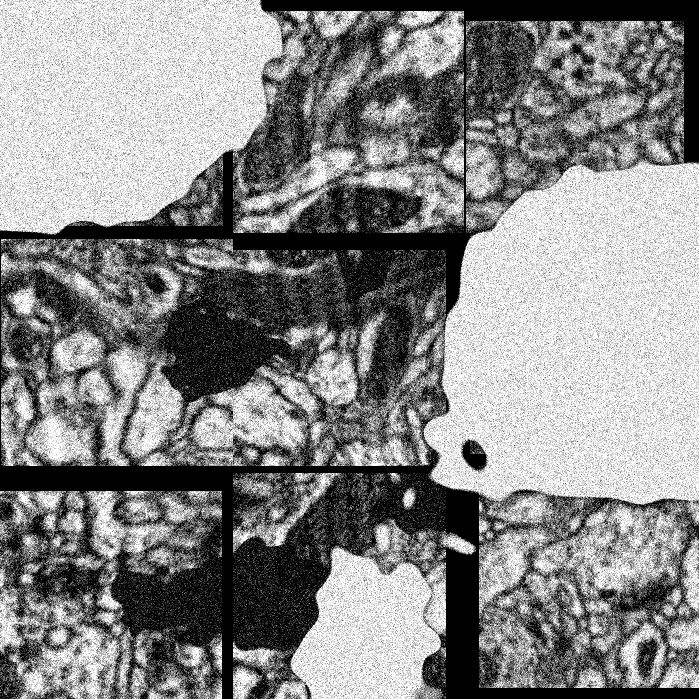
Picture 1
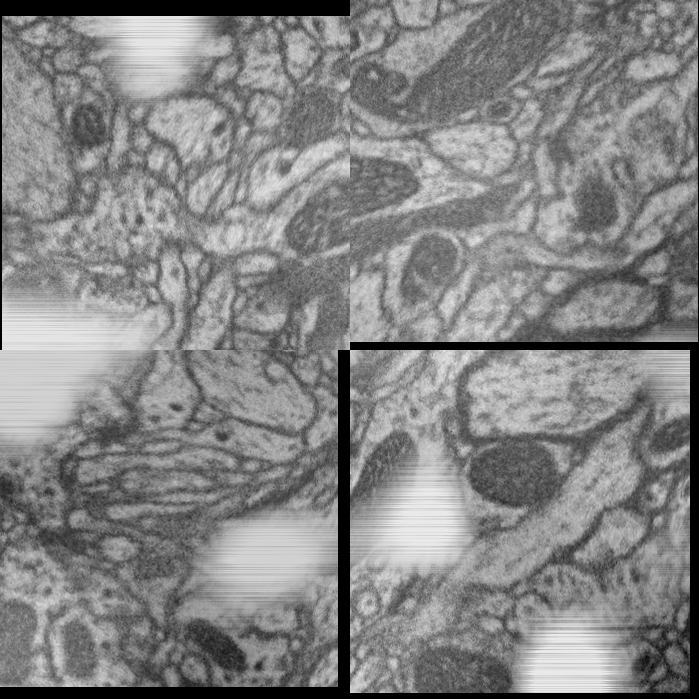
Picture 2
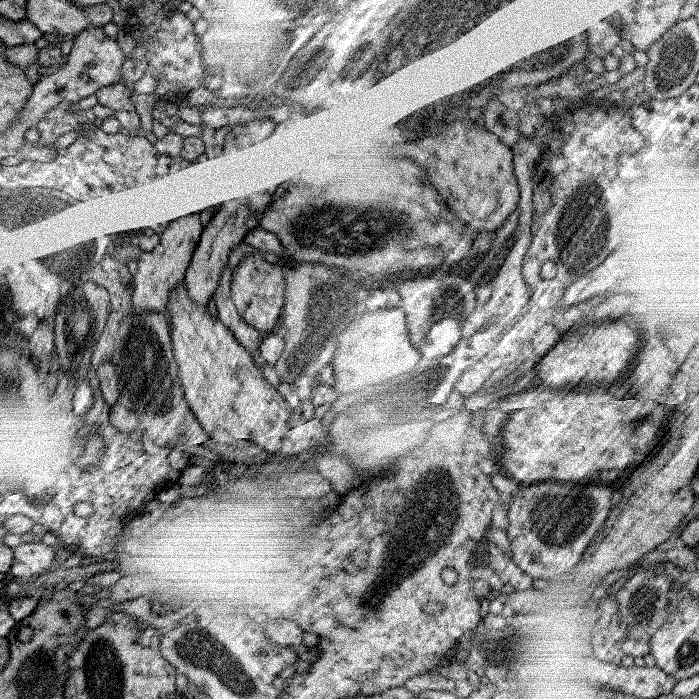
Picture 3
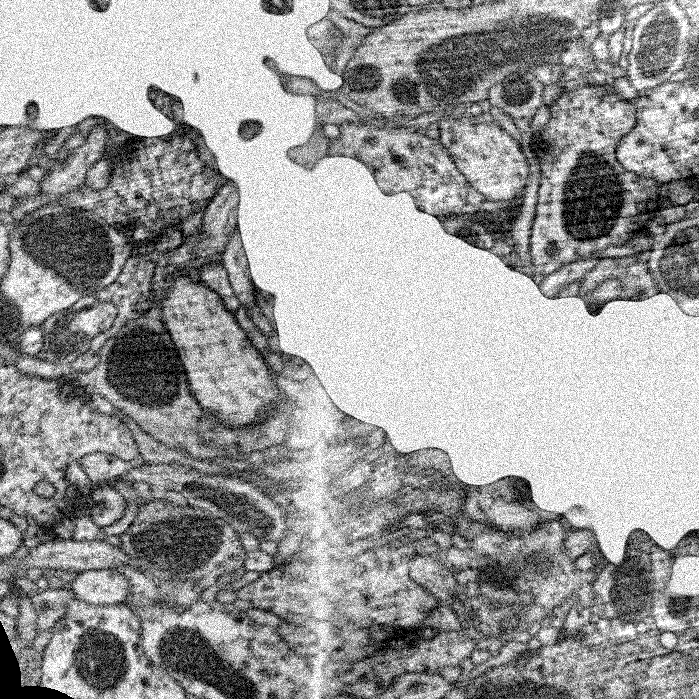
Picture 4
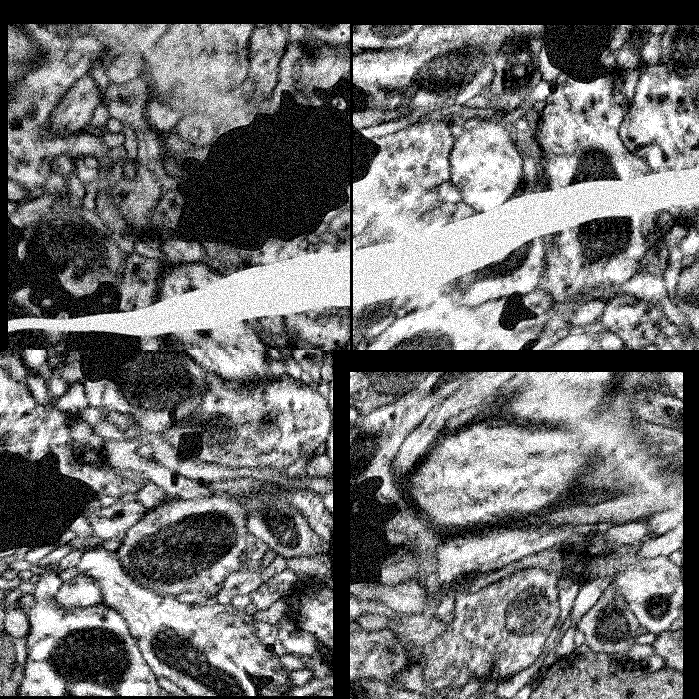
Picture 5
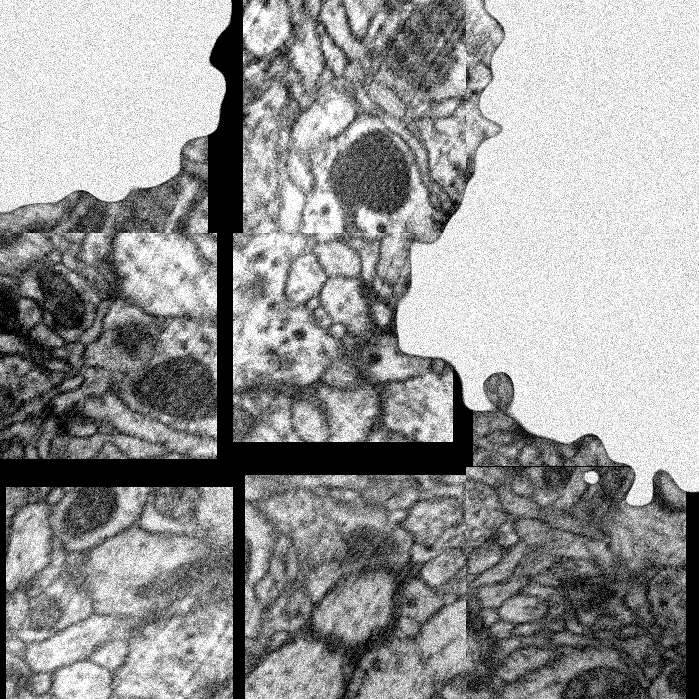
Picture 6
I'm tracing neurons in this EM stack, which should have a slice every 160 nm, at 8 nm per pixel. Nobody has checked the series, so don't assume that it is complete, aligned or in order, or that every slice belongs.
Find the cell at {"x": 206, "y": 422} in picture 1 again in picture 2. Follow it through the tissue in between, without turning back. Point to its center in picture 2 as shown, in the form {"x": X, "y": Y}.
{"x": 246, "y": 440}

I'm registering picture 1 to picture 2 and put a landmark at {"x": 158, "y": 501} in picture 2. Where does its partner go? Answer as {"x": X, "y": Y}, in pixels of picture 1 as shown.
{"x": 136, "y": 545}

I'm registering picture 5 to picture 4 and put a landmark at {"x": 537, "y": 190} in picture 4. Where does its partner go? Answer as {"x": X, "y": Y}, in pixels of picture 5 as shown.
{"x": 524, "y": 187}

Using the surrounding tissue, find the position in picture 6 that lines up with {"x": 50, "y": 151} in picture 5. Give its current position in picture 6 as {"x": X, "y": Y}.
{"x": 244, "y": 344}

